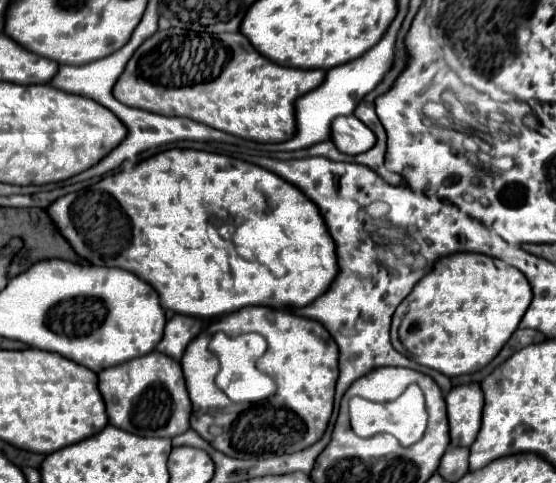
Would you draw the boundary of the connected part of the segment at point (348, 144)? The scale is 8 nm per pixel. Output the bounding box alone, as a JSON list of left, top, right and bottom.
[331,117,375,155]

